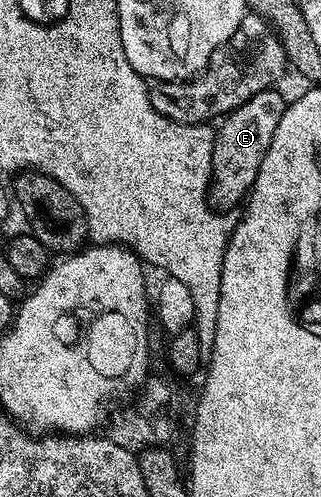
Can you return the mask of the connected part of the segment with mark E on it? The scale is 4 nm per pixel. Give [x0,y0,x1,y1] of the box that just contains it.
[208,90,287,210]

